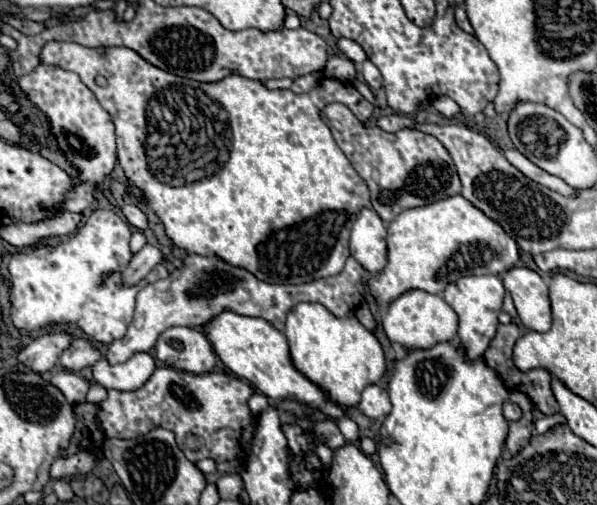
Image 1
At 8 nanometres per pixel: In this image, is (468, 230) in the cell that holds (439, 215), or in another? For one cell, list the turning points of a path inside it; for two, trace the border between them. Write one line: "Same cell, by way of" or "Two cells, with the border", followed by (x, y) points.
Same cell, by way of (454, 220)

